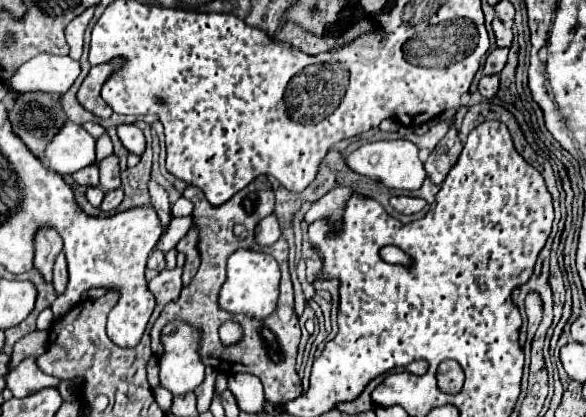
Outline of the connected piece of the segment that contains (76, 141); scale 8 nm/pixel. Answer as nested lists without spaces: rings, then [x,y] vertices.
[[[68,121],[60,133],[52,139],[52,145],[44,151],[46,165],[60,173],[62,177],[72,175],[92,163],[96,163],[96,153],[94,153],[96,139],[88,135],[80,125]]]

